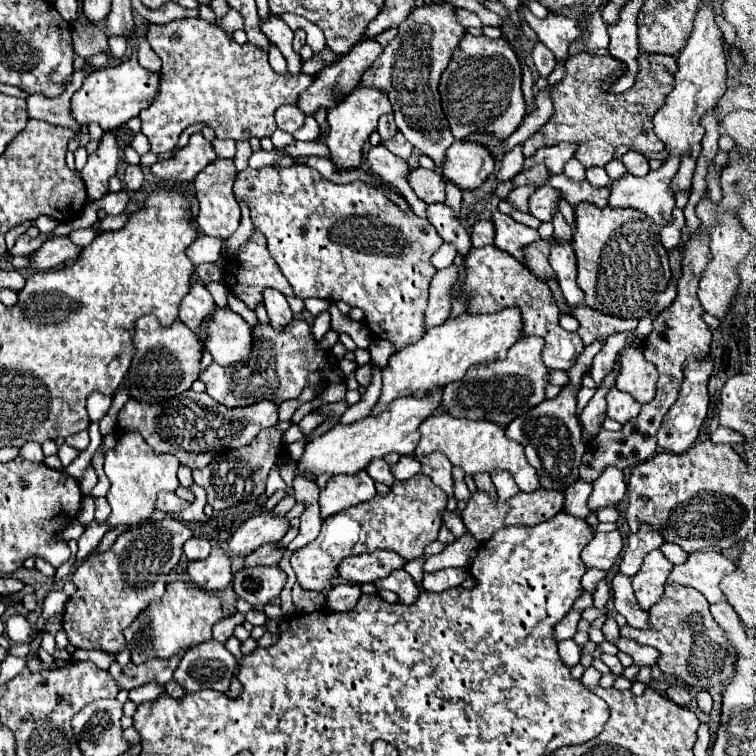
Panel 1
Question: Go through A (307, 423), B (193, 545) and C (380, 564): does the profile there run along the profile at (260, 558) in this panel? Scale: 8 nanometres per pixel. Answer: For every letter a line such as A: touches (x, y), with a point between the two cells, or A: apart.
A: apart
B: apart
C: apart

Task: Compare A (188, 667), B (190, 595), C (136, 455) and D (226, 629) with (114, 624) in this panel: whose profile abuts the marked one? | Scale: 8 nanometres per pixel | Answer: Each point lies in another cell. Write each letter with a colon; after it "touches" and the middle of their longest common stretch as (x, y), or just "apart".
A: apart
B: touches (141, 612)
C: touches (139, 524)
D: apart

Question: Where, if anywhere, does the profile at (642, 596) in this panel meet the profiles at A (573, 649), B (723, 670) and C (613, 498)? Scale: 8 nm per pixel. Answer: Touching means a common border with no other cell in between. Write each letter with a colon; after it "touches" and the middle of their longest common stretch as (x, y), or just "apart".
A: apart
B: touches (660, 597)
C: apart

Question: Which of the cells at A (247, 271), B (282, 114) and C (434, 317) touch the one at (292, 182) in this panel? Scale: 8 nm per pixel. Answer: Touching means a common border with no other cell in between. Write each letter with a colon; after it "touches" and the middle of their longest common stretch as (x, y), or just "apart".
A: touches (278, 265)
B: apart
C: touches (427, 300)

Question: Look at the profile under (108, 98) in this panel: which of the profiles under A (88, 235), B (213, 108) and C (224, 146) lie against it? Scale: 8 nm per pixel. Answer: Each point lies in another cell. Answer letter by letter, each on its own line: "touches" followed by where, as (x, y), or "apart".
A: apart
B: touches (155, 96)
C: apart

